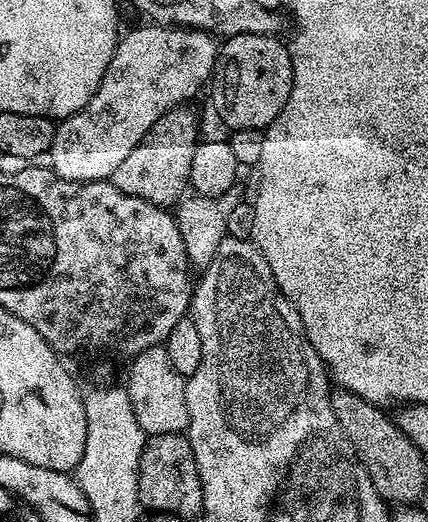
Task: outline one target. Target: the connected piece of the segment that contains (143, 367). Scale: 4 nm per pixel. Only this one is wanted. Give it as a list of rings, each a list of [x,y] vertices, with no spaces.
[[[166,346],[145,349],[145,353],[130,360],[125,390],[133,405],[133,415],[141,425],[144,436],[186,432],[189,425],[187,379],[169,361]]]

